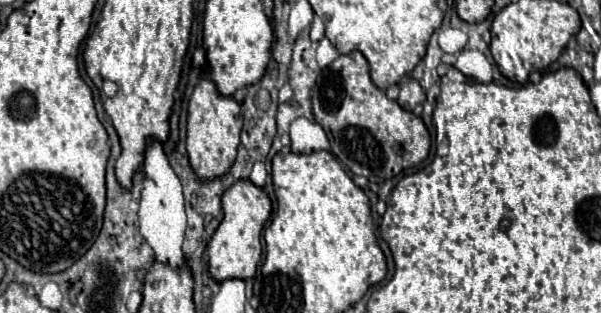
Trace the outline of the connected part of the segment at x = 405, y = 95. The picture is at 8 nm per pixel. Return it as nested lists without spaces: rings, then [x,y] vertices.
[[[412,77],[404,79],[400,83],[400,95],[398,95],[398,105],[406,111],[412,111],[418,103],[424,103],[426,101],[426,95],[424,95],[424,89],[420,87],[420,83]]]

